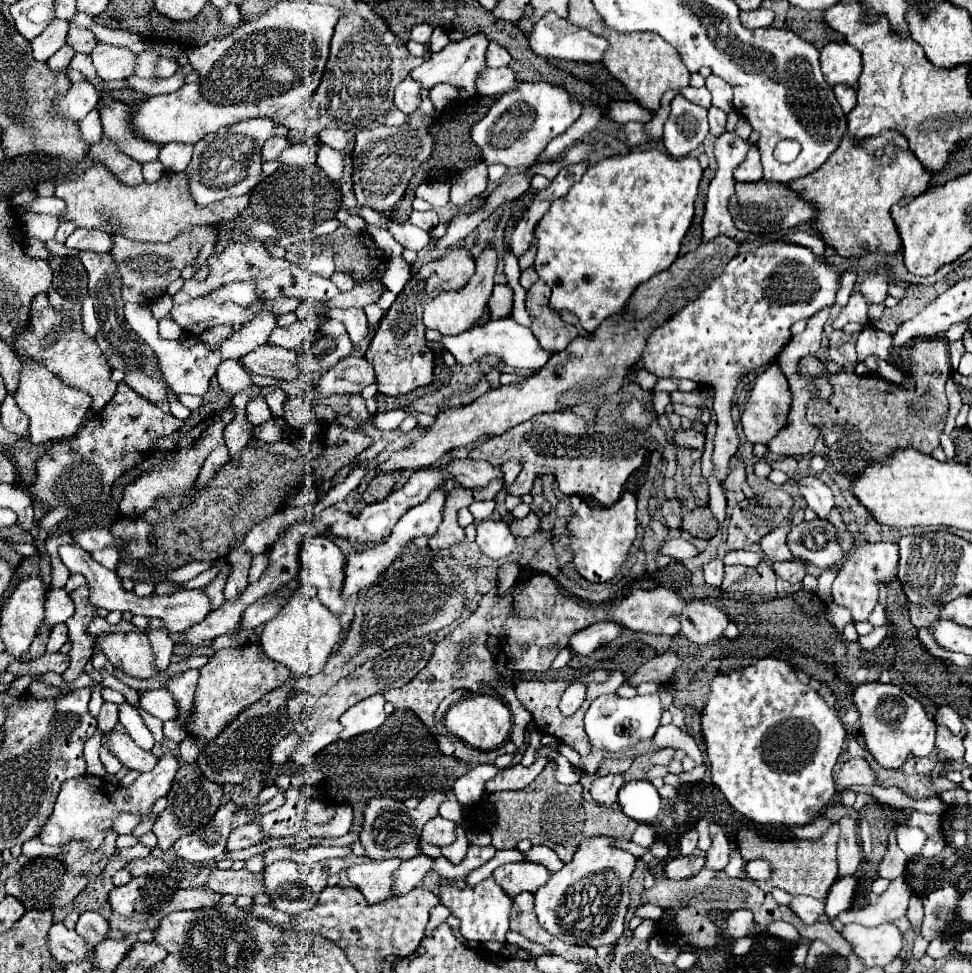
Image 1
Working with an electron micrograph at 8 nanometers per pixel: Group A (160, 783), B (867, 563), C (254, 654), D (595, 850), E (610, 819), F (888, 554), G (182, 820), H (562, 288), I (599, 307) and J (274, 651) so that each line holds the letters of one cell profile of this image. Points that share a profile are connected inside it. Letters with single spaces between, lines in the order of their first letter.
A
B F
C
D
E
G
H I
J

